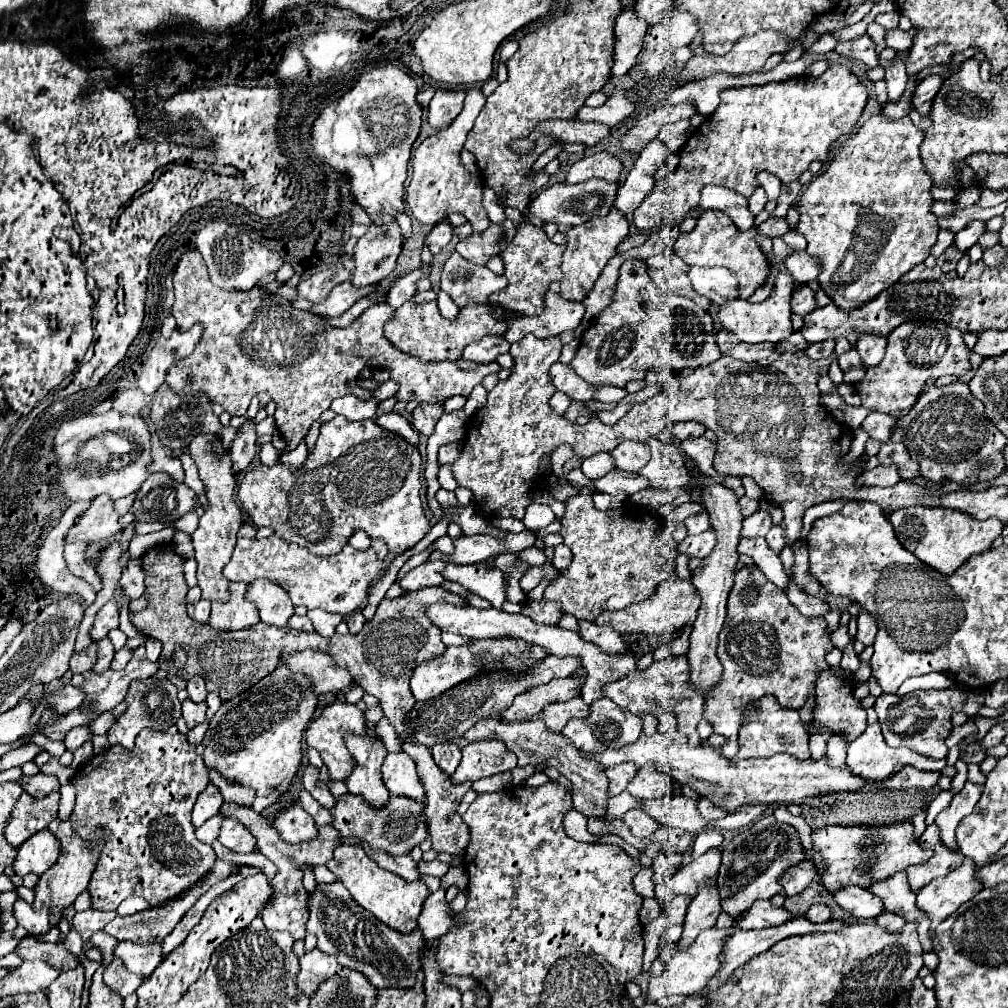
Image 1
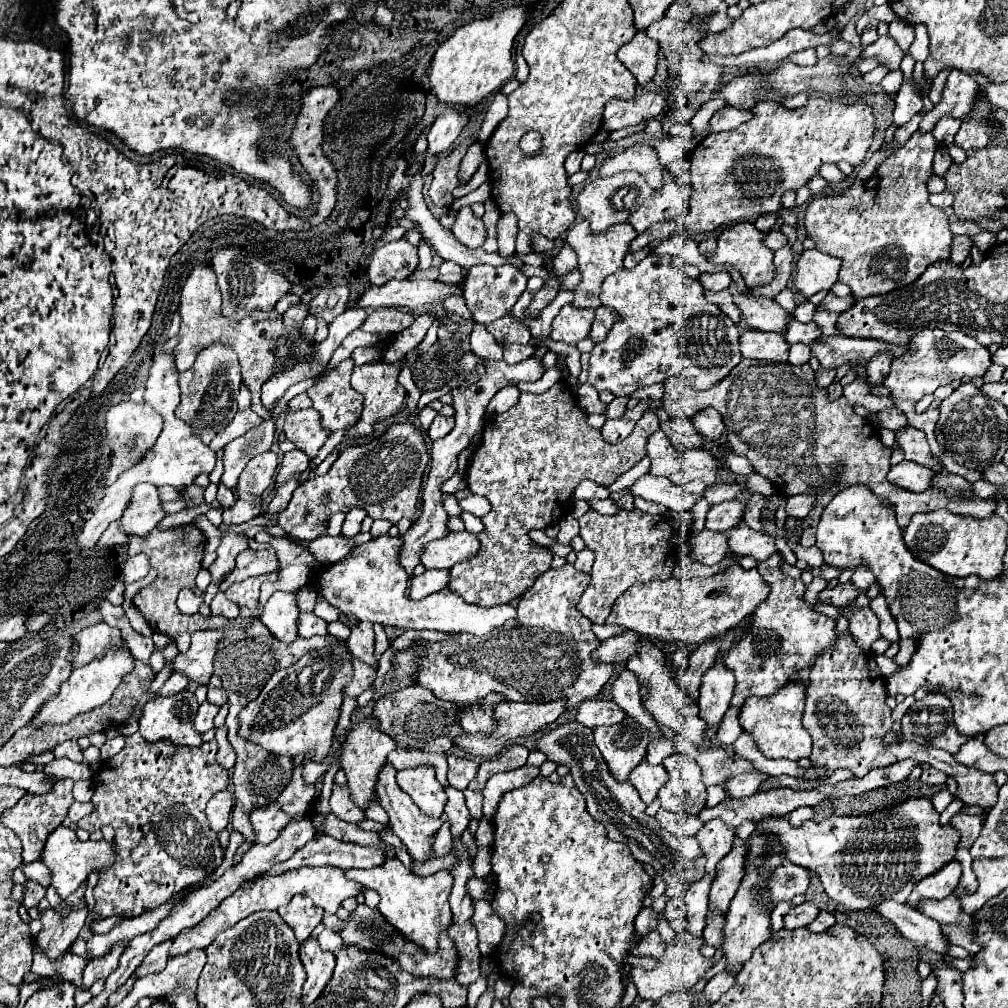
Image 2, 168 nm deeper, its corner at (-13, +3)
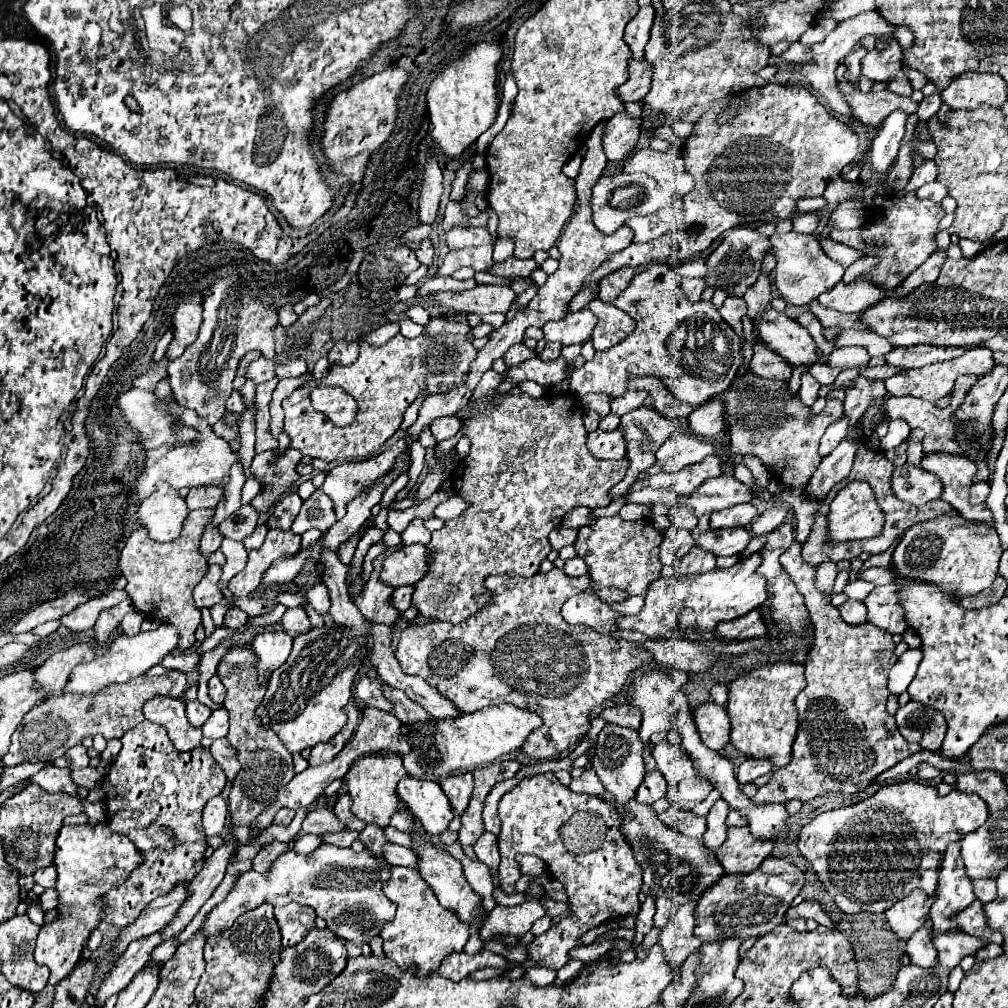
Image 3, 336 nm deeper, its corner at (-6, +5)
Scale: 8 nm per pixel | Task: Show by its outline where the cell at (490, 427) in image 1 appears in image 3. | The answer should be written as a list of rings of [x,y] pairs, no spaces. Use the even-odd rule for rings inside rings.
[[[493,369],[486,371],[477,387],[473,391],[473,395],[470,400],[472,402],[472,411],[465,418],[465,435],[471,439],[471,451],[469,455],[457,465],[457,469],[453,471],[453,483],[455,483],[455,493],[459,493],[459,497],[463,497],[465,501],[471,503],[471,507],[459,517],[459,519],[451,519],[447,521],[439,531],[433,533],[431,541],[429,541],[429,549],[431,549],[431,563],[429,563],[429,573],[419,581],[415,583],[415,593],[413,593],[413,605],[419,609],[421,615],[427,615],[427,617],[437,617],[439,621],[449,621],[453,625],[461,623],[463,619],[471,617],[473,613],[477,613],[479,609],[483,609],[489,599],[493,599],[493,593],[489,593],[489,589],[485,589],[483,581],[485,577],[489,575],[503,575],[503,573],[513,573],[513,575],[521,575],[521,577],[533,577],[537,571],[539,571],[539,565],[543,559],[547,559],[547,555],[551,553],[551,545],[549,545],[549,539],[547,535],[551,533],[551,529],[555,529],[563,515],[575,507],[605,507],[611,503],[609,499],[609,489],[613,485],[617,485],[627,469],[629,469],[629,459],[623,457],[621,461],[601,461],[597,457],[593,457],[587,449],[587,431],[583,427],[583,407],[581,407],[581,401],[577,395],[573,393],[545,393],[543,397],[535,399],[535,397],[529,397],[527,393],[521,393],[521,395],[496,394],[495,390],[503,382],[503,376]],[[495,401],[496,404],[491,407],[489,402]]]

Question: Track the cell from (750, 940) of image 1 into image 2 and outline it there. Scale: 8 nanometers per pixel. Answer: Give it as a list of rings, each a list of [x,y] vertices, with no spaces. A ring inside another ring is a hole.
[[[722,971],[722,973],[716,975],[716,977],[712,977],[712,979],[708,981],[706,989],[704,989],[704,997],[706,997],[710,1003],[716,1003],[716,1001],[732,987],[734,977],[736,977],[734,973],[726,973],[726,971]]]

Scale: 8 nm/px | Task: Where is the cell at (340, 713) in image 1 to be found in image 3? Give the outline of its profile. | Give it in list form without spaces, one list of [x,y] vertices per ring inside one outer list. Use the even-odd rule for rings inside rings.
[[[369,753],[369,757],[361,757],[361,761],[355,761],[349,767],[349,773],[345,773],[345,785],[353,799],[353,815],[365,823],[373,823],[379,827],[389,825],[389,817],[399,807],[399,799],[395,795],[397,781],[405,775],[407,773],[403,769],[399,753]]]

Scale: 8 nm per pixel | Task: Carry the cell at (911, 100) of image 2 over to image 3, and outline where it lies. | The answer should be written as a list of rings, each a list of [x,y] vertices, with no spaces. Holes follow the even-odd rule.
[[[895,109],[879,127],[877,137],[871,143],[871,165],[877,173],[883,173],[897,157],[901,139],[905,135],[905,121],[907,115],[901,113],[901,109]]]

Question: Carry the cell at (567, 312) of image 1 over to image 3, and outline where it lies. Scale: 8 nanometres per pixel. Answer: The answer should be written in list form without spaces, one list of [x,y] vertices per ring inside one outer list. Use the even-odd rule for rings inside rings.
[[[579,309],[577,313],[569,313],[565,319],[559,321],[549,321],[543,327],[545,341],[553,343],[559,341],[563,345],[573,345],[573,343],[583,343],[591,337],[591,331],[597,323],[597,317],[591,313],[591,309]]]

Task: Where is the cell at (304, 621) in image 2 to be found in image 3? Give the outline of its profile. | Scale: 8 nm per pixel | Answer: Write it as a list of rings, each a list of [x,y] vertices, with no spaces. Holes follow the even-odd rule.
[[[293,607],[293,609],[287,609],[287,613],[281,617],[281,625],[285,631],[295,631],[295,633],[305,633],[305,631],[311,630],[311,623],[309,623],[309,617],[307,617],[307,611],[305,607]]]

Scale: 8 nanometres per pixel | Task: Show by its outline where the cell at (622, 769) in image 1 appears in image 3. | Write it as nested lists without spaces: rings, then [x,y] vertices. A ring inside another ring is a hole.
[[[655,769],[651,773],[645,773],[643,783],[637,787],[635,799],[645,805],[653,805],[657,799],[661,799],[665,795],[665,789],[667,789],[665,777],[661,777],[661,771]]]

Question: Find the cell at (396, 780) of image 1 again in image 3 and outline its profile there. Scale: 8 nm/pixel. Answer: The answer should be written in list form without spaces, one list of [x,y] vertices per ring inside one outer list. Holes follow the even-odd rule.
[[[407,775],[399,781],[397,795],[431,835],[445,831],[453,819],[449,799],[435,781],[423,781]]]

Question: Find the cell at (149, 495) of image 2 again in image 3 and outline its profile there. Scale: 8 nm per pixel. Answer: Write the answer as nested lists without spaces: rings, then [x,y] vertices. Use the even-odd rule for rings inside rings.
[[[157,485],[157,489],[137,505],[137,521],[147,529],[153,541],[173,541],[187,515],[185,499],[169,485]]]

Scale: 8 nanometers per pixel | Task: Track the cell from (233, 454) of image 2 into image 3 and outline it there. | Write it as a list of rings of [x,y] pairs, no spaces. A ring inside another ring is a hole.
[[[237,457],[235,467],[231,467],[229,477],[225,477],[225,481],[219,485],[223,489],[223,497],[219,501],[219,505],[215,507],[215,517],[213,517],[213,525],[217,527],[221,523],[223,517],[229,517],[231,513],[235,513],[235,509],[241,507],[241,487],[247,481],[245,471],[243,471],[243,461],[241,457]]]

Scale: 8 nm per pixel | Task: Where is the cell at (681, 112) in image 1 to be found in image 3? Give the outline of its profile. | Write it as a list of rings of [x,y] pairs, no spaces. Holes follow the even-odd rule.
[[[841,79],[837,83],[837,87],[839,87],[843,99],[847,101],[847,105],[851,107],[851,113],[857,119],[861,119],[865,125],[873,125],[873,127],[879,127],[883,123],[883,119],[895,109],[903,109],[909,115],[909,113],[915,113],[919,107],[911,97],[895,95],[889,89],[879,91],[879,93],[875,93],[875,91],[861,93],[847,79]]]

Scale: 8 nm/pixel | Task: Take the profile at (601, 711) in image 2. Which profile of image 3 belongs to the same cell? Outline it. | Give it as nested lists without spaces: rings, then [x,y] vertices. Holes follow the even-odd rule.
[[[627,703],[607,707],[605,711],[601,711],[599,717],[603,717],[607,723],[617,723],[617,725],[631,727],[631,729],[639,729],[639,725],[641,725],[641,711]]]

